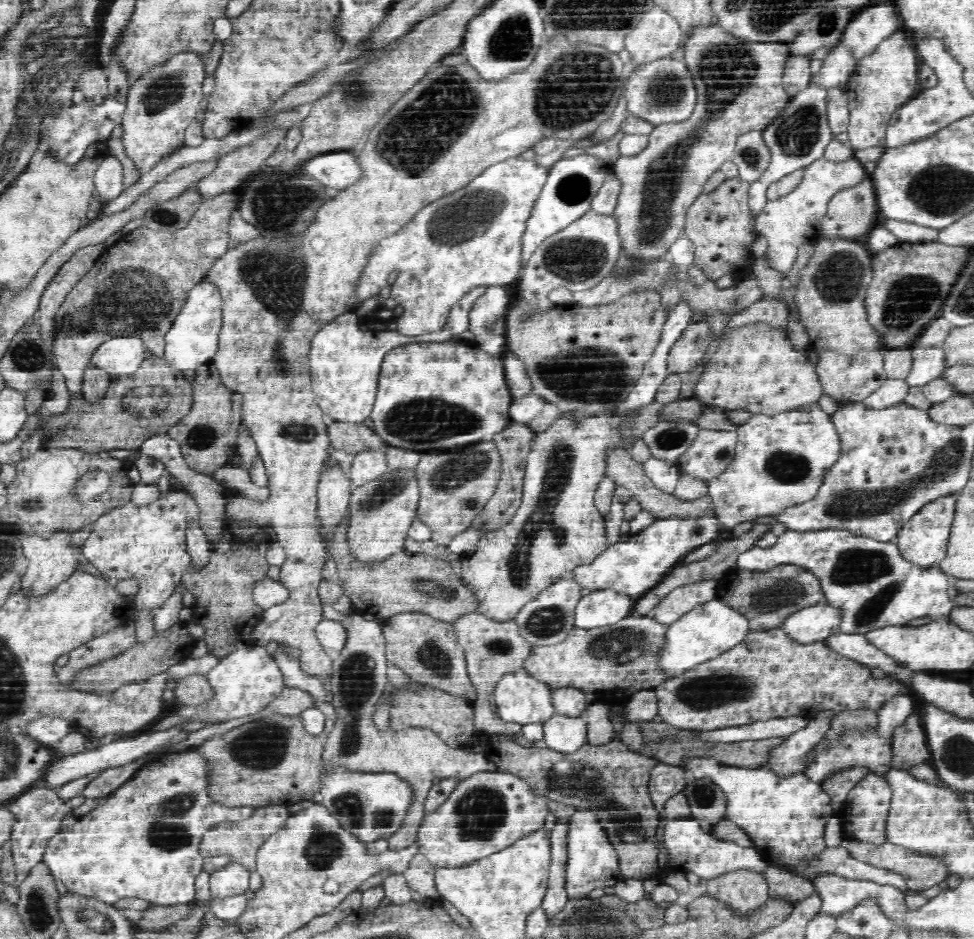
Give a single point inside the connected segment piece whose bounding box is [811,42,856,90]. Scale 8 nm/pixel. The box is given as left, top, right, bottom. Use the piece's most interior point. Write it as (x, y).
(838, 66)

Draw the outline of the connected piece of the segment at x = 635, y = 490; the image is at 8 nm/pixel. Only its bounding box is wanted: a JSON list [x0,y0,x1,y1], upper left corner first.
[606,447,713,519]

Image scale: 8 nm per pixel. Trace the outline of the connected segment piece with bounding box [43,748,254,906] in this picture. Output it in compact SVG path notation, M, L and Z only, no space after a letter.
M196 748L156 755L150 762L144 763L122 786L119 786L118 790L114 790L110 794L111 797L105 803L98 805L85 815L79 816L74 825L64 827L58 834L50 838L44 852L43 862L48 865L53 878L62 882L68 889L68 892L73 892L73 894L83 896L83 898L102 900L102 903L110 905L114 905L118 900L123 900L127 897L141 899L142 901L159 906L190 904L196 900L195 878L203 872L203 856L200 854L199 846L204 834L220 822L226 820L228 822L238 822L239 819L250 818L250 815L254 812L254 808L251 806L234 806L234 808L228 808L227 806L212 802L207 786L207 762Z

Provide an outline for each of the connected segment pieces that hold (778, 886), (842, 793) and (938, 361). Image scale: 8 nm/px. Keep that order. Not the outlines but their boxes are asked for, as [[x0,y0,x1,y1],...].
[[765,866,815,907],[820,766,870,810],[905,344,946,386]]

